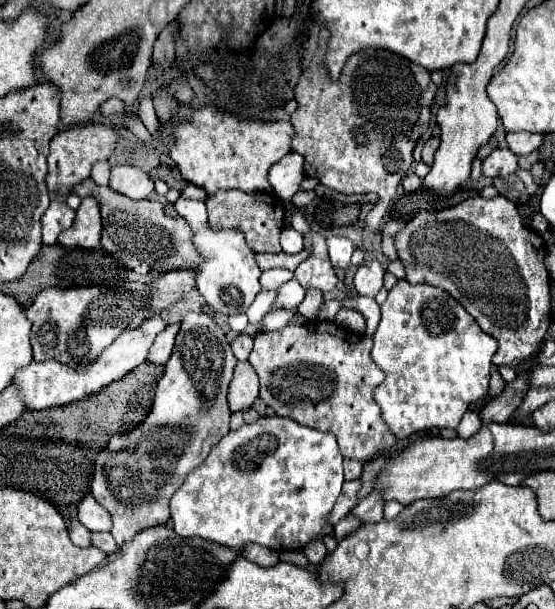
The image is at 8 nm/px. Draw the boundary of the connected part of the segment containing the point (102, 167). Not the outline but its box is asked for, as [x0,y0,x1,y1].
[90,162,110,186]

